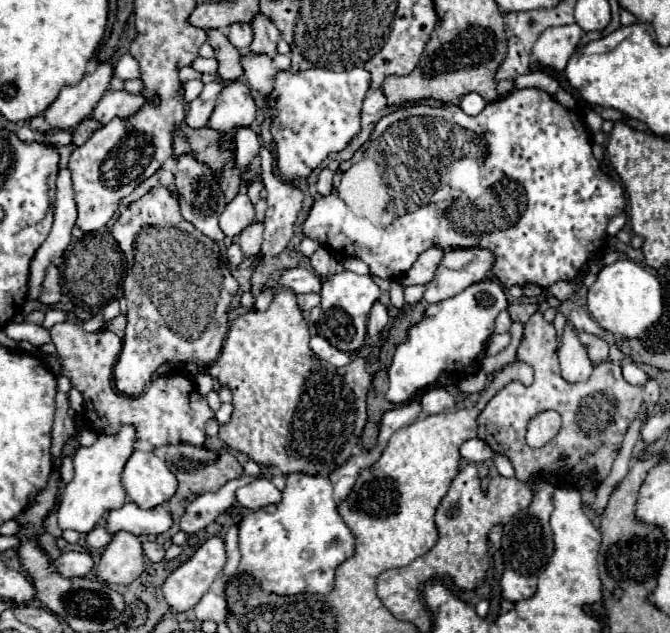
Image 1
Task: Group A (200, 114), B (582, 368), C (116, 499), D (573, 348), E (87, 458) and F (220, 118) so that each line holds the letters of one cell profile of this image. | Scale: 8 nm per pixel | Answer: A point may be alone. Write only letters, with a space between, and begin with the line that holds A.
A
B D
C E
F

